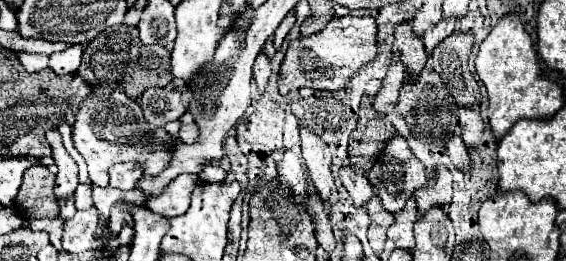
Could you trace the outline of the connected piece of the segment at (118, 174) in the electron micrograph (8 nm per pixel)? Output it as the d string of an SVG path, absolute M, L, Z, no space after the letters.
M120 162L110 168L110 186L118 190L132 190L136 188L138 178L144 174L140 162Z

